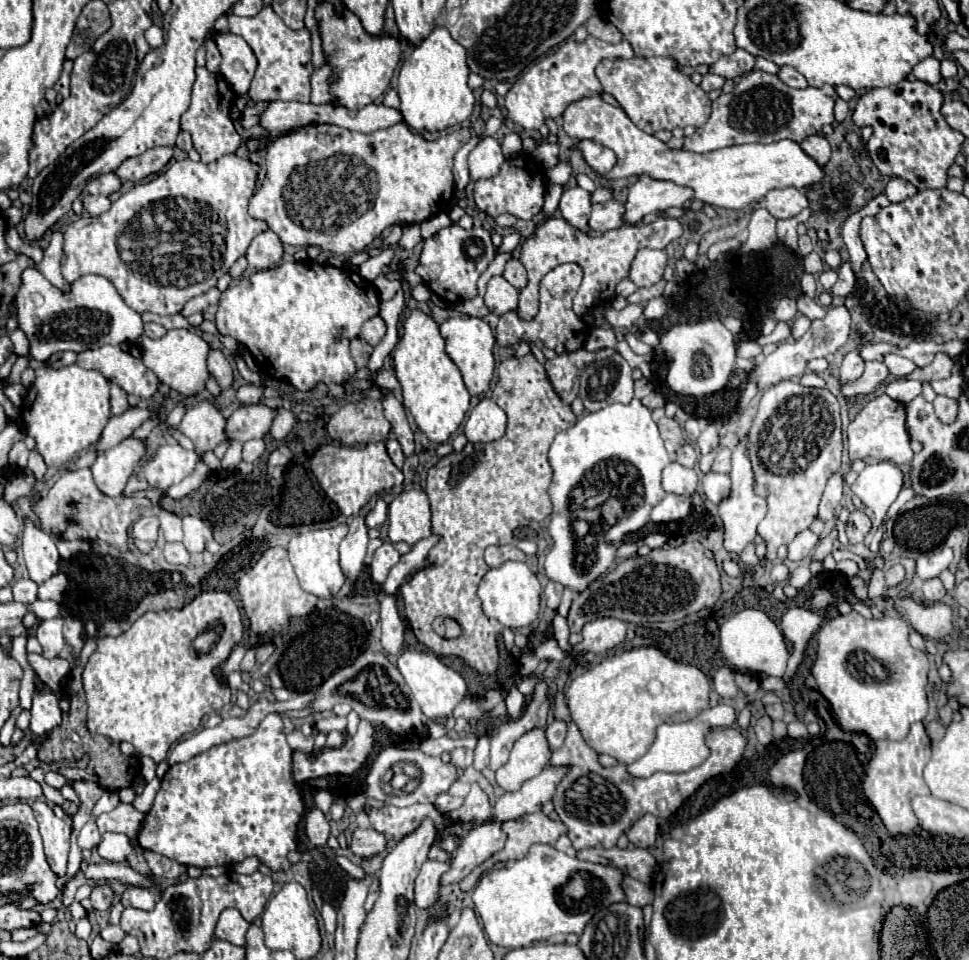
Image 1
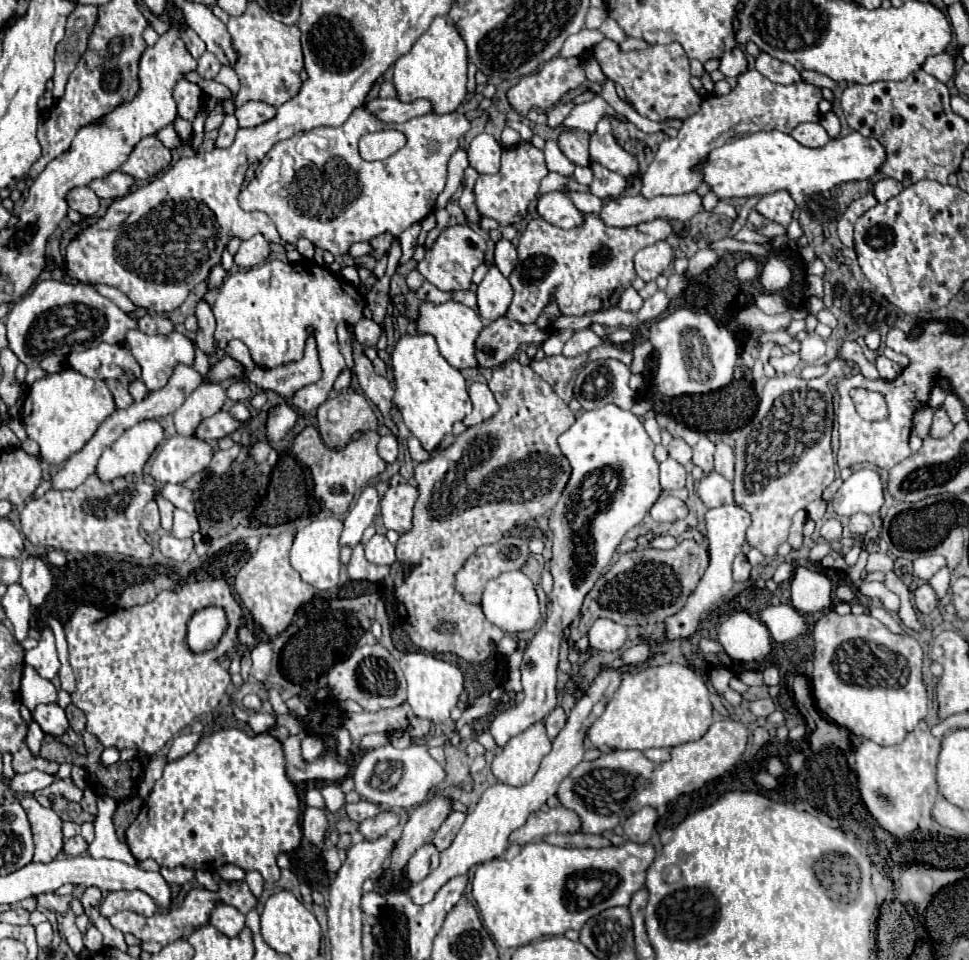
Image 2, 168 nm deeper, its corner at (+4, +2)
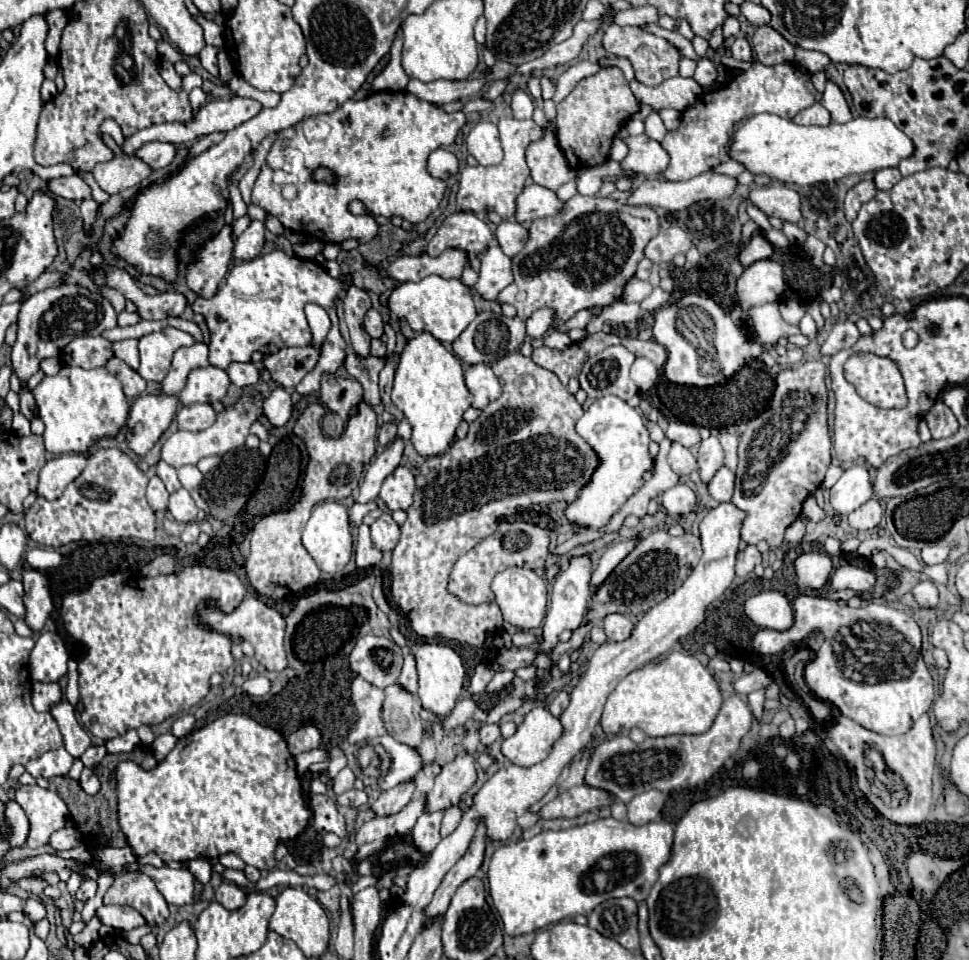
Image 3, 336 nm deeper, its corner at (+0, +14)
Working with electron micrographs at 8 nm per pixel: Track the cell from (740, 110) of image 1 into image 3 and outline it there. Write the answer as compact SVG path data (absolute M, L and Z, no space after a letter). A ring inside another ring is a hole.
M755 60L751 68L743 70L731 82L705 92L697 100L695 106L683 112L681 126L675 132L665 134L661 146L671 156L671 162L661 172L661 178L669 182L689 180L729 160L729 154L727 154L729 134L733 134L733 130L741 122L749 120L753 114L771 112L781 118L793 118L797 112L813 104L815 104L815 86L809 74L801 72L795 64L765 66Z

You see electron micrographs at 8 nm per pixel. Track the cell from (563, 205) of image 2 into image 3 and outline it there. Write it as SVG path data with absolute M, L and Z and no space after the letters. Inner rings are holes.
M531 184L523 190L521 198L517 200L517 222L525 224L535 218L543 216L555 216L563 208L563 200L549 188Z

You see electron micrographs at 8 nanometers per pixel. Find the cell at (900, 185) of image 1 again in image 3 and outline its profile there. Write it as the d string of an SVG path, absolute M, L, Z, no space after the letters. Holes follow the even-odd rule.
M883 168L879 172L875 172L875 186L879 190L891 190L899 180L901 180L901 172L897 168Z

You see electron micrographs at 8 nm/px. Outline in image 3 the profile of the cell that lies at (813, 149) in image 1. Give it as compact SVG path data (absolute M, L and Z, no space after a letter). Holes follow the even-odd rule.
M815 102L813 106L801 110L801 112L793 118L793 122L801 124L801 126L809 126L809 124L813 124L813 126L827 126L827 124L831 122L831 114L829 114L819 102Z

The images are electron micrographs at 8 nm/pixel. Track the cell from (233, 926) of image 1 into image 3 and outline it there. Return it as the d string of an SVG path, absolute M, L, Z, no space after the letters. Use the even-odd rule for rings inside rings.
M223 882L223 884L215 890L215 898L217 898L217 902L219 902L221 906L225 906L227 910L239 910L239 908L245 904L247 894L245 894L239 886L235 886L235 884L231 884L231 882Z

